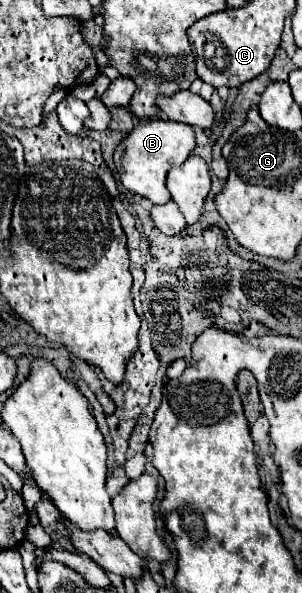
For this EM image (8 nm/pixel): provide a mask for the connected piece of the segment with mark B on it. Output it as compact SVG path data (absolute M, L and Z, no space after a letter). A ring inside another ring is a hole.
M144 120L140 122L114 150L114 164L124 188L148 198L152 204L166 204L172 200L166 188L166 174L170 168L180 166L196 146L194 128L176 124L172 120Z

